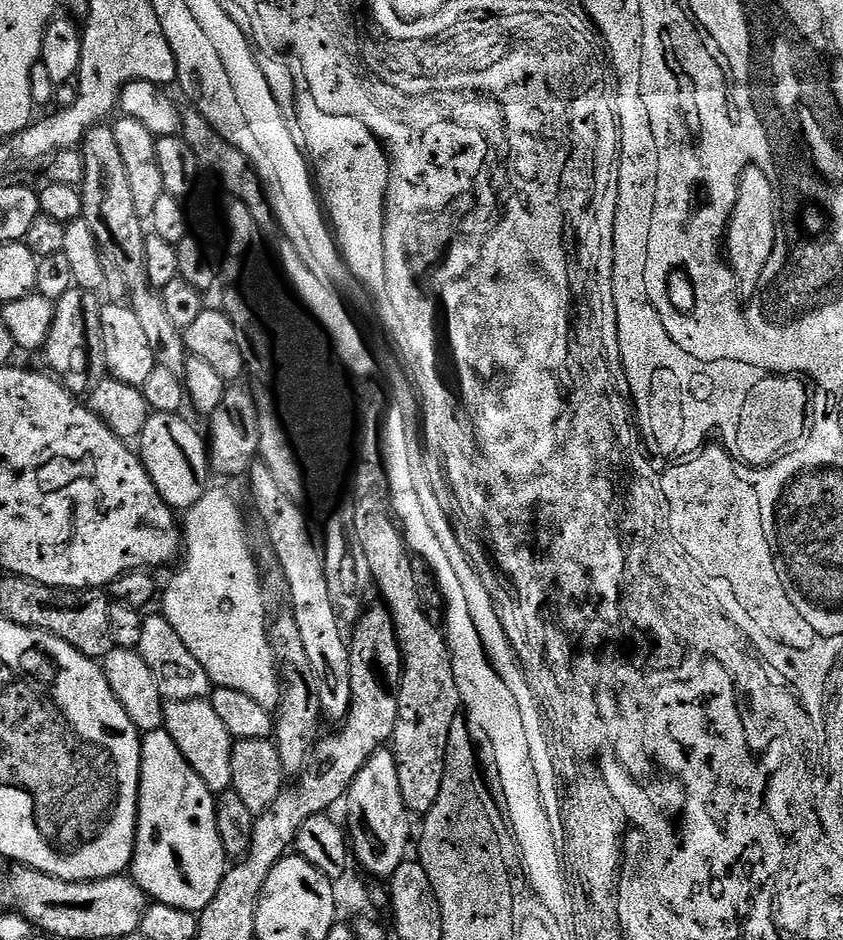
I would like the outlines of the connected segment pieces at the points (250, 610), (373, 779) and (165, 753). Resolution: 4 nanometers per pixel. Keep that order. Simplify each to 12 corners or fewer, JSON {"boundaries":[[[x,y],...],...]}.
{"boundaries":[[[235,498],[187,509],[162,614],[213,685],[279,705]],[[391,751],[348,788],[355,863],[390,878],[409,855],[410,813]],[[163,728],[140,742],[131,879],[201,913],[226,871],[217,797]]]}

